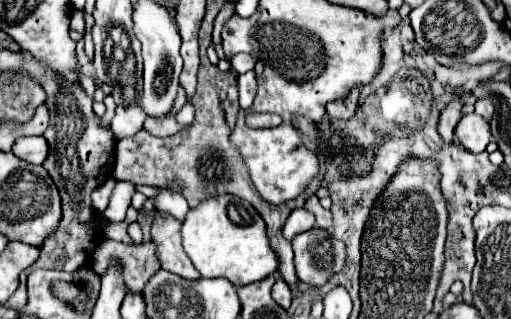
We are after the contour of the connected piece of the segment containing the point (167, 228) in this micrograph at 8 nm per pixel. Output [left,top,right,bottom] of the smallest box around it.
[152,213,200,279]

